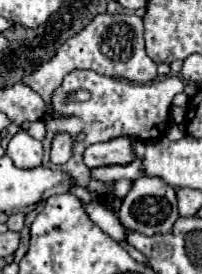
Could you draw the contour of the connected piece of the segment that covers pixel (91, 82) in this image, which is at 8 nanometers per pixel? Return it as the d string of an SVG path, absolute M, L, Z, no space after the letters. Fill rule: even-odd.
M73 70L71 74L67 74L63 78L63 84L53 92L51 114L47 116L47 120L43 120L45 128L47 128L47 136L43 140L43 148L45 148L43 166L51 168L51 170L65 172L77 186L83 186L89 192L97 194L101 198L101 202L109 204L113 214L119 216L121 200L115 198L115 184L95 180L91 176L91 170L83 164L83 152L85 152L87 146L91 146L95 142L105 142L109 138L121 138L121 136L131 138L131 140L145 140L145 142L159 140L161 134L167 132L169 108L171 108L173 96L177 92L183 92L183 82L177 76L169 76L165 80L155 80L151 84L133 84L129 80L101 76L93 70ZM79 88L87 88L91 92L91 98L87 102L81 102L81 104L79 102L65 102L65 98L73 90L79 90ZM55 132L69 132L71 136L79 136L81 132L85 134L85 138L81 142L75 142L73 158L63 166L55 166L49 160L49 146L51 146Z

